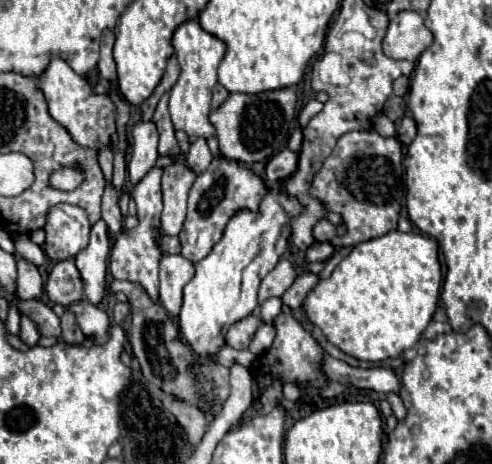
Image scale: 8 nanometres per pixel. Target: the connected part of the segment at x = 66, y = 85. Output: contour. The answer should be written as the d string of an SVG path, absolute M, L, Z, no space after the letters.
M52 59L48 69L38 77L42 93L48 101L50 115L70 133L70 137L92 151L100 151L112 145L112 135L116 133L116 103L108 93L94 93L88 81L76 75L70 65L62 59Z

